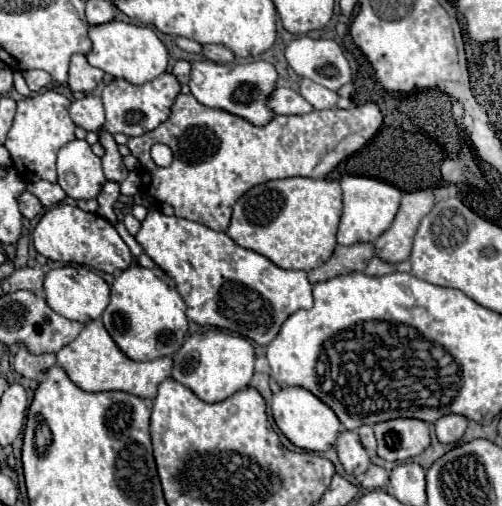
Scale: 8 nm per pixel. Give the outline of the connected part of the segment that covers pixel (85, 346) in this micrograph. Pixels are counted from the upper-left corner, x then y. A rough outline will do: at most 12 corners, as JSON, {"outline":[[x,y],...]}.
{"outline":[[101,319],[57,353],[83,391],[155,399],[171,357],[129,359]]}

